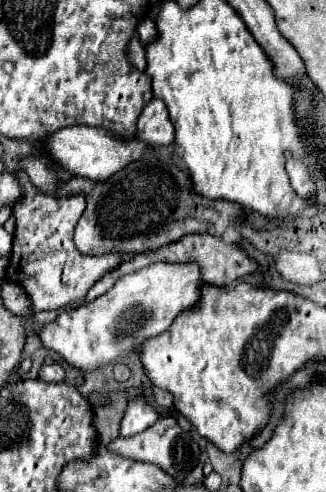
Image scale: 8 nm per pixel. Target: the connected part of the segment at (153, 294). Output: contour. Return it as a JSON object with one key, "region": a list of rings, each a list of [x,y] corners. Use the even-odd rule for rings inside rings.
{"region":[[[157,262],[133,274],[125,274],[111,290],[93,302],[61,310],[51,324],[41,328],[39,338],[47,350],[57,352],[71,366],[83,370],[107,364],[117,356],[127,356],[145,338],[167,332],[175,316],[197,302],[201,286],[197,270],[197,264]]]}

